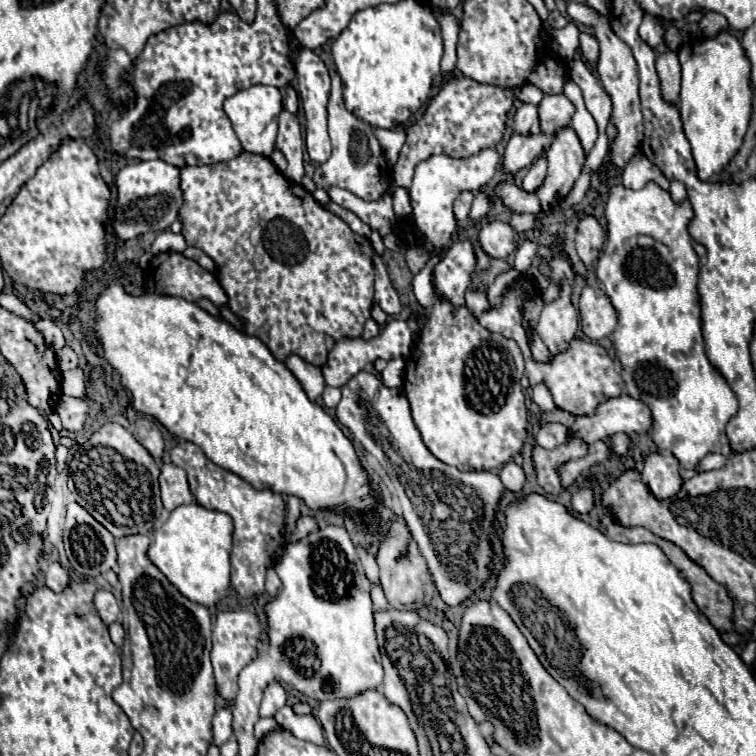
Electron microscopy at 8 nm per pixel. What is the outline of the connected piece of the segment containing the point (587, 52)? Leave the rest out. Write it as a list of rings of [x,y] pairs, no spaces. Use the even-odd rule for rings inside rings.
[[[581,32],[581,54],[591,64],[597,64],[599,60],[599,42],[587,32]]]

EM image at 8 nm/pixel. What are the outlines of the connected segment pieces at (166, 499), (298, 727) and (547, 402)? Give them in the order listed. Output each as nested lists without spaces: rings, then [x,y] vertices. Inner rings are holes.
[[[161,464],[161,476],[159,476],[159,488],[161,488],[161,500],[165,510],[175,510],[181,504],[191,504],[193,494],[187,484],[185,470],[173,466],[173,464]]]
[[[285,706],[281,708],[281,712],[275,714],[275,720],[281,728],[289,730],[293,736],[301,738],[301,740],[307,740],[307,742],[313,742],[317,746],[323,746],[325,744],[325,736],[323,736],[323,728],[321,724],[315,720],[315,716],[301,716],[301,714],[295,714],[291,706]]]
[[[541,382],[533,388],[533,402],[541,408],[541,410],[553,410],[555,408],[555,402],[553,402],[553,396],[551,396],[551,390]]]

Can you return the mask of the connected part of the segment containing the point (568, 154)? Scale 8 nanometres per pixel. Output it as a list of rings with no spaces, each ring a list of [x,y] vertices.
[[[561,128],[557,132],[557,140],[553,140],[547,148],[545,156],[549,172],[541,188],[535,190],[543,212],[557,206],[571,192],[585,164],[585,150],[573,128]]]

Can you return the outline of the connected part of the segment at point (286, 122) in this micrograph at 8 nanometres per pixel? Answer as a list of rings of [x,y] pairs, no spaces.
[[[283,110],[279,116],[279,134],[277,134],[277,144],[275,144],[287,158],[289,166],[285,170],[285,176],[301,184],[303,178],[303,140],[301,140],[301,126],[295,114]]]

